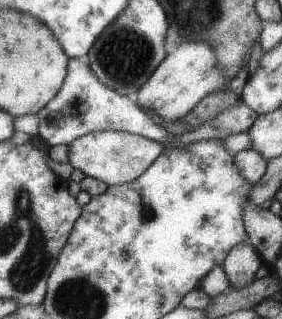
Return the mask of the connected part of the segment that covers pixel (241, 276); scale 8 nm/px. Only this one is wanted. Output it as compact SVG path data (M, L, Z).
M239 244L227 256L223 270L229 279L229 286L245 288L255 282L255 273L266 265L260 252L252 244Z

